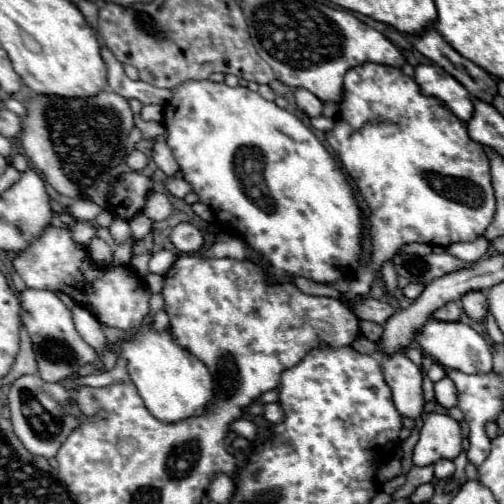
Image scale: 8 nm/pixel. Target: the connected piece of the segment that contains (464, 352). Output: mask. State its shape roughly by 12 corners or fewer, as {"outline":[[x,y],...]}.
{"outline":[[429,319],[415,341],[445,369],[487,373],[489,343],[469,325]]}

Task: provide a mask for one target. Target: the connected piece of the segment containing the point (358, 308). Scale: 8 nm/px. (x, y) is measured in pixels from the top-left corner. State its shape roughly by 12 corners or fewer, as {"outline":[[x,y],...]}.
{"outline":[[373,297],[349,303],[359,319],[385,323],[393,315],[391,305]]}

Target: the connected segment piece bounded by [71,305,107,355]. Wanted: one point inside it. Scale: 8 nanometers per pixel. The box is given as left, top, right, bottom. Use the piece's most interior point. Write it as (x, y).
(88, 327)

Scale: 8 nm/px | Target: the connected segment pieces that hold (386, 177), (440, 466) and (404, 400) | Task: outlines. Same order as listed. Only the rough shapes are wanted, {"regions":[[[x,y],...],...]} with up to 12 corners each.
{"regions":[[[345,77],[327,143],[369,207],[371,259],[475,241],[493,221],[483,145],[413,77]],[[439,459],[435,463],[435,477],[449,479],[455,471],[453,461]],[[403,351],[379,353],[393,403],[421,417],[421,369]]]}

